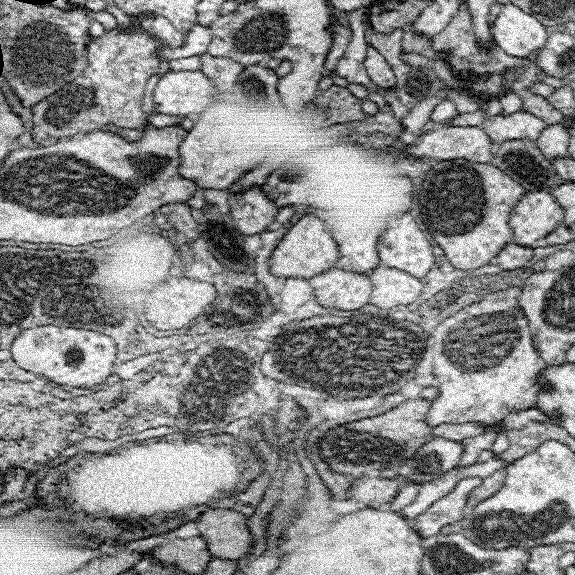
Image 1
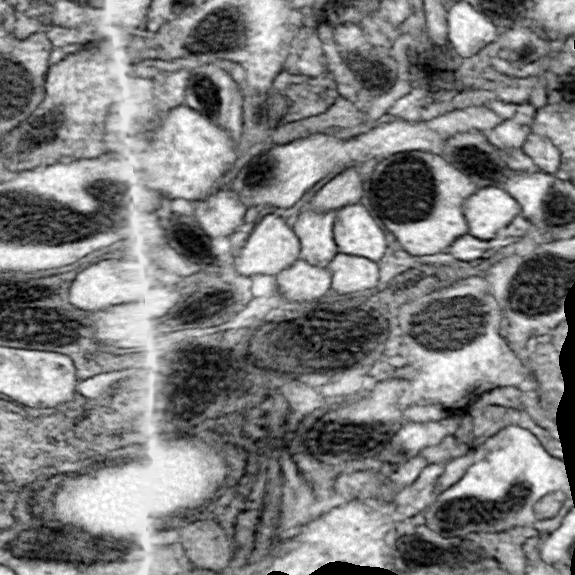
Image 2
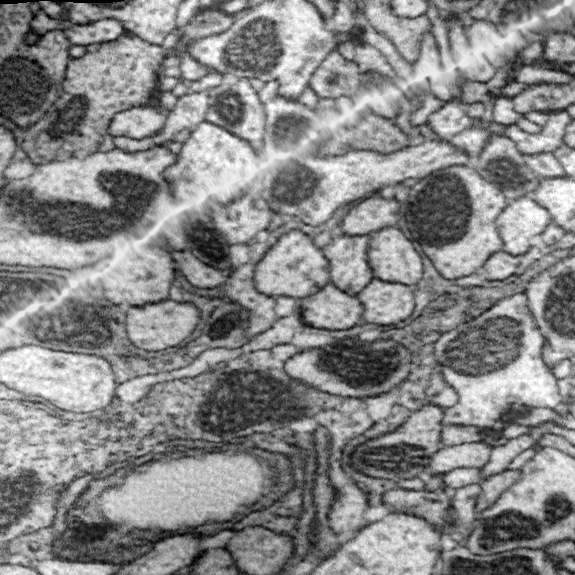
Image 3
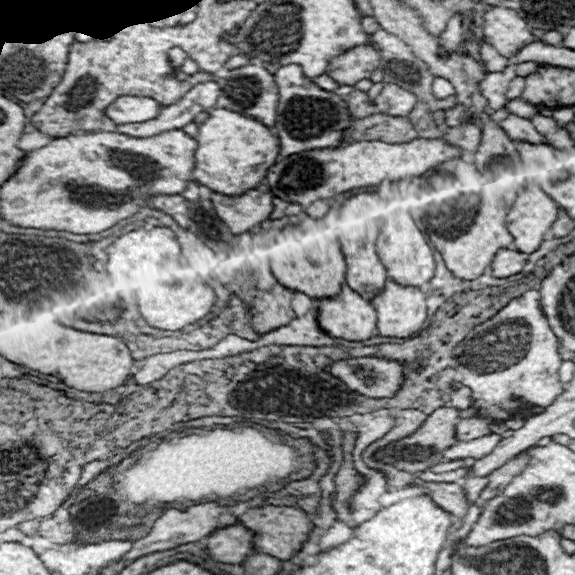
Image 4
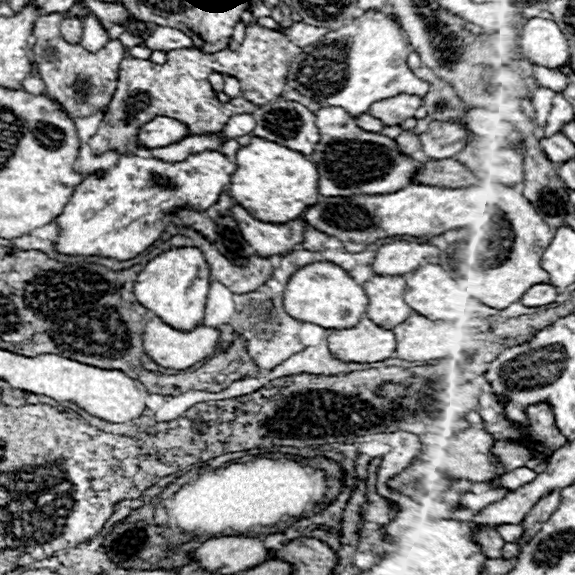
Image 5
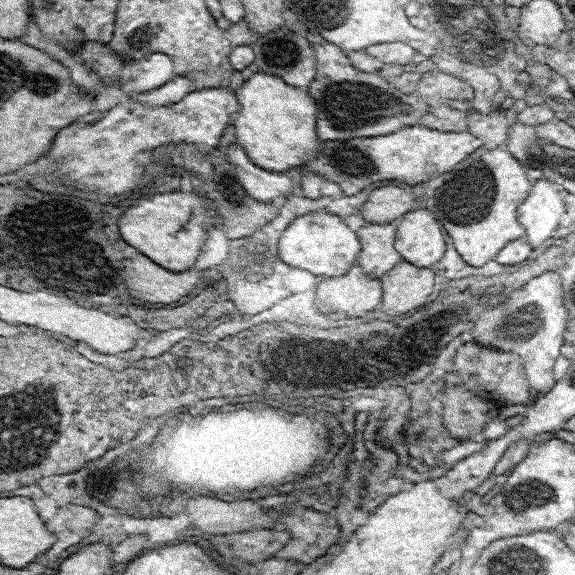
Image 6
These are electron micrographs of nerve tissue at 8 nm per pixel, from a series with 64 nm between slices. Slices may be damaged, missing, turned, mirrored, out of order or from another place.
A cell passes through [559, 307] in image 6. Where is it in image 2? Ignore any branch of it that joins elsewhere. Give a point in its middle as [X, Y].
[454, 338]

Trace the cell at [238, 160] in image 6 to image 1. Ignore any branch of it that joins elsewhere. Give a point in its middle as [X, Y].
[252, 212]

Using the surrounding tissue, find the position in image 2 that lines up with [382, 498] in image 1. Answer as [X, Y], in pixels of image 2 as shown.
[348, 493]

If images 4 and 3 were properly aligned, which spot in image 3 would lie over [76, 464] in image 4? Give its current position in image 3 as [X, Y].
[74, 481]

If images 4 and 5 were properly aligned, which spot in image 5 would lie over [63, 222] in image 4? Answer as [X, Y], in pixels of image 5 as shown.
[100, 254]

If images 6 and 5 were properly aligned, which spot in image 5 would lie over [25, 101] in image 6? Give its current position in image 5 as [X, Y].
[38, 157]

